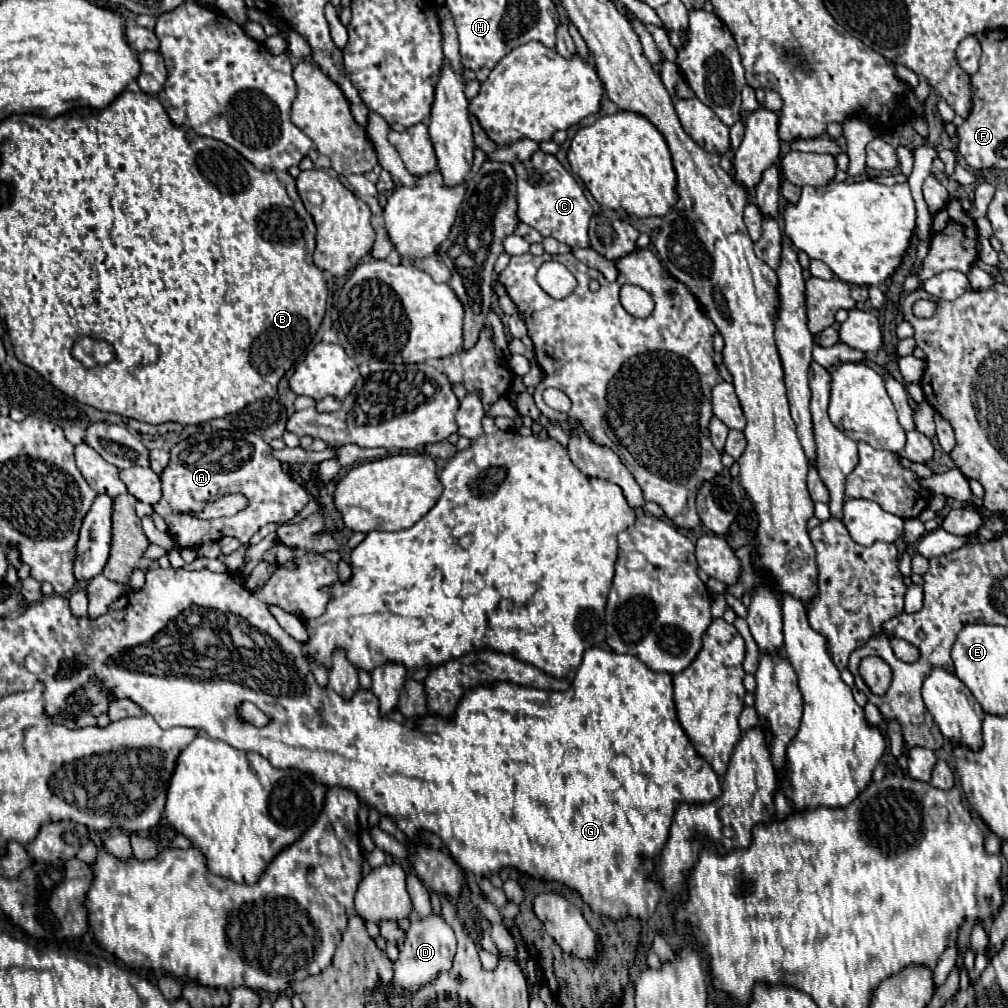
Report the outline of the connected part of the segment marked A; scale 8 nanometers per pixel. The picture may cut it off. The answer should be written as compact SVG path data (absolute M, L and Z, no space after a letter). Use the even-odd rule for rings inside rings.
M217 430L211 434L195 434L187 440L181 440L177 446L171 448L171 460L167 468L161 472L161 488L163 496L161 500L153 506L153 510L165 520L167 524L167 534L171 540L181 546L181 548L199 548L207 542L217 542L223 536L233 536L241 544L247 544L253 534L259 532L259 528L267 524L283 524L287 520L293 520L309 502L309 494L301 484L297 484L283 468L281 462L273 456L271 446L257 434L243 434L239 430ZM227 494L243 494L249 504L243 508L239 514L229 516L229 518L217 518L217 520L197 520L189 516L193 506L205 506L207 502L213 502L221 496ZM173 512L181 512L181 516L175 516Z

